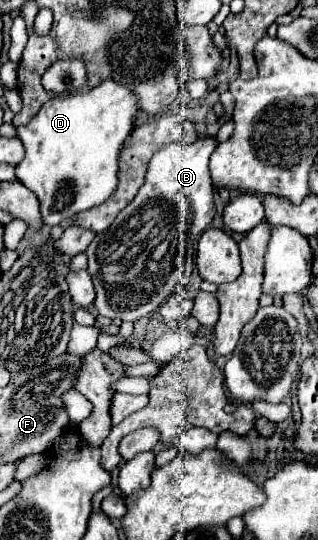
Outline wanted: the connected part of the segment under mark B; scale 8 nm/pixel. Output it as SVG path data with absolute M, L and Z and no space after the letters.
M200 138L190 146L168 144L158 150L148 162L146 182L140 188L138 196L118 214L114 224L102 234L96 234L88 246L88 274L92 276L96 288L94 306L98 314L112 320L120 318L122 322L136 322L154 310L176 290L182 282L186 284L192 274L192 244L208 228L214 218L214 186L208 172L208 158L216 148L214 138Z

